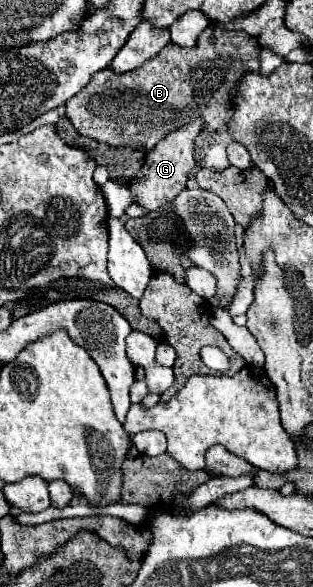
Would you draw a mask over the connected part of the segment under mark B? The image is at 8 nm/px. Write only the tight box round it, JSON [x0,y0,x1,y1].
[66,25,260,153]

